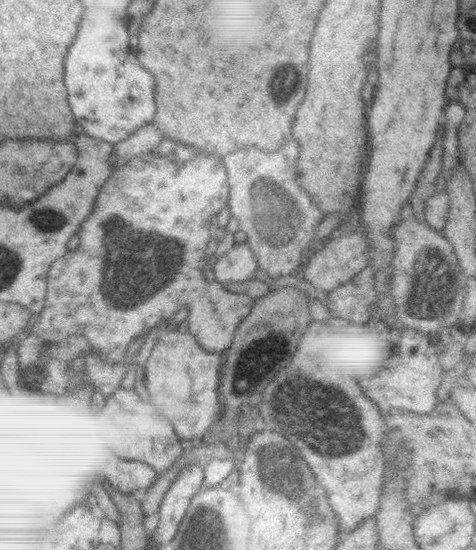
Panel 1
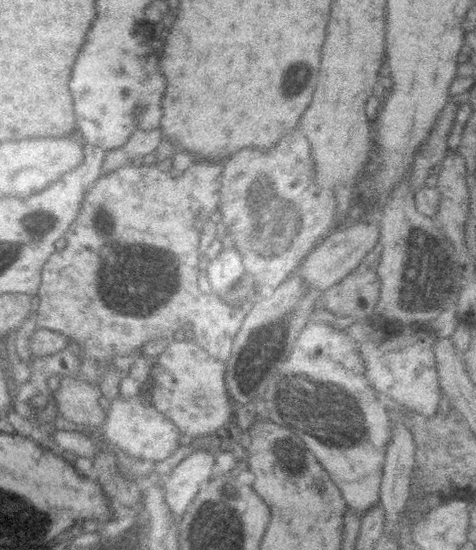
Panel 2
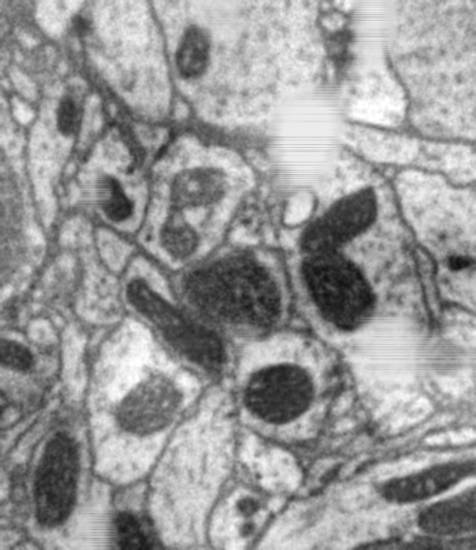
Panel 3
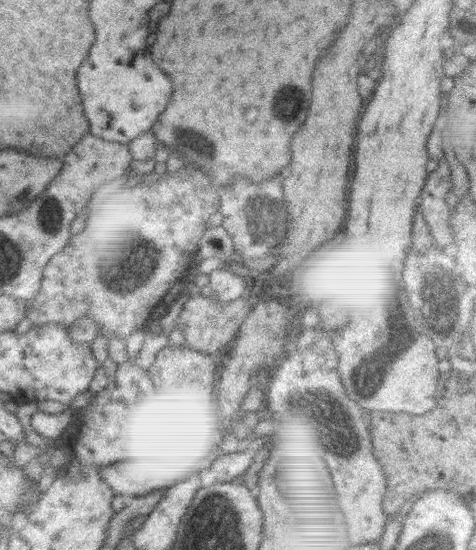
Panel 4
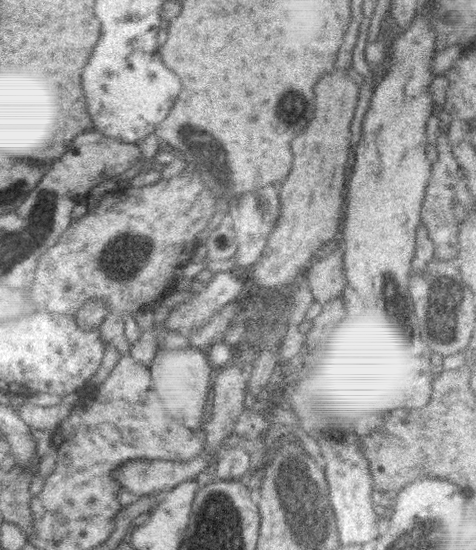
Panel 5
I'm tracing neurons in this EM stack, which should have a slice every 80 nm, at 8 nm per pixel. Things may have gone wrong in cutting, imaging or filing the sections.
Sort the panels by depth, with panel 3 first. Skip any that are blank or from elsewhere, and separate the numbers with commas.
3, 2, 1, 4, 5

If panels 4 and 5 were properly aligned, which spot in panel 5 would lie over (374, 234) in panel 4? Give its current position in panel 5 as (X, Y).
(377, 231)

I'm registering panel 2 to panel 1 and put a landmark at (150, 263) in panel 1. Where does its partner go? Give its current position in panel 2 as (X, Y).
(141, 272)

